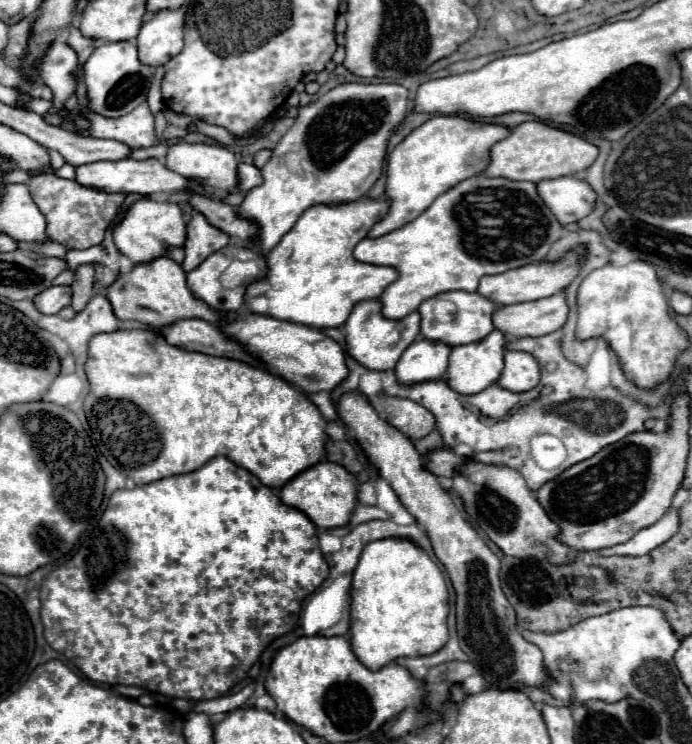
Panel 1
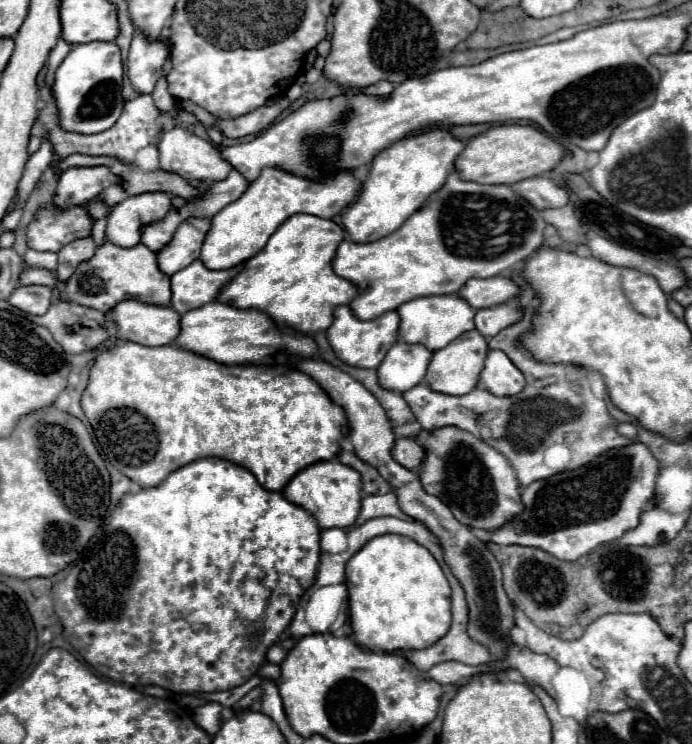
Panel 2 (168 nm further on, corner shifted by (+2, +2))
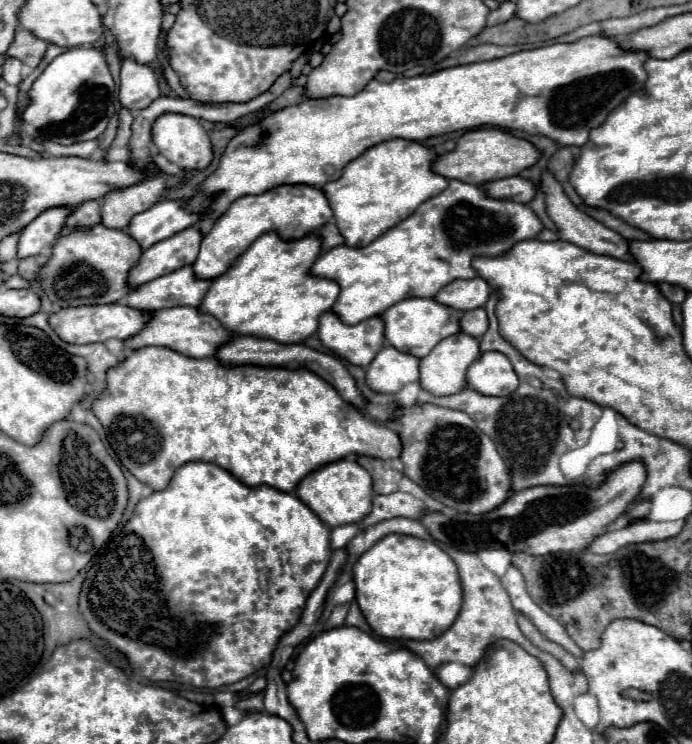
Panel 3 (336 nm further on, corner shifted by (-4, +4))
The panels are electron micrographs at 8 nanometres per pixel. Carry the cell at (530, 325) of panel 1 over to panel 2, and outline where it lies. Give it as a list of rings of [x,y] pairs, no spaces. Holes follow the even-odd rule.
[[[496,305],[496,307],[488,307],[488,309],[478,309],[474,315],[474,325],[476,331],[484,337],[494,337],[494,333],[498,333],[500,329],[504,329],[506,325],[512,325],[514,321],[520,319],[520,309],[514,305]]]

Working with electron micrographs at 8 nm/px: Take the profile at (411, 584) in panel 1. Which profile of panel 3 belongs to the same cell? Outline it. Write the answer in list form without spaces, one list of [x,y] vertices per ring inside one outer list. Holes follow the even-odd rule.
[[[391,534],[388,539],[374,543],[354,565],[354,585],[356,601],[370,629],[382,639],[436,639],[456,621],[462,603],[462,587],[450,555],[436,543],[410,535]]]

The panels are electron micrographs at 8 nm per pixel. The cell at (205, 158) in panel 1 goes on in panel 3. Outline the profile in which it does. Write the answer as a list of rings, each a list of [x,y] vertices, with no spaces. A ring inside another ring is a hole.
[[[160,115],[152,127],[152,141],[158,151],[180,169],[206,169],[214,161],[208,133],[198,119],[188,115]]]

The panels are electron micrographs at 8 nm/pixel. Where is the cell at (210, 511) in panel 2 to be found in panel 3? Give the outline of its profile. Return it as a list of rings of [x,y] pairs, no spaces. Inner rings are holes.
[[[192,461],[192,463],[182,465],[176,471],[176,475],[172,477],[170,485],[164,491],[156,491],[150,497],[140,499],[138,505],[134,507],[132,517],[106,543],[106,547],[100,549],[100,553],[96,555],[94,563],[90,565],[86,573],[80,599],[78,599],[78,611],[86,619],[92,633],[104,639],[112,649],[126,655],[128,665],[134,675],[150,679],[150,681],[176,681],[184,685],[216,689],[216,687],[224,687],[240,679],[246,679],[270,663],[280,637],[298,623],[308,595],[316,589],[316,585],[320,583],[328,567],[330,555],[332,555],[332,549],[330,549],[328,527],[322,525],[322,521],[296,495],[276,491],[274,487],[268,487],[268,485],[248,487],[240,483],[230,471],[214,463]]]

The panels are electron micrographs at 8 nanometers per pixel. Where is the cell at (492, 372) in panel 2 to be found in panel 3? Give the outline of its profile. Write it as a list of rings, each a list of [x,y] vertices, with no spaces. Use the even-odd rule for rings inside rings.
[[[482,353],[468,369],[468,387],[484,395],[512,395],[518,389],[518,375],[504,353]]]

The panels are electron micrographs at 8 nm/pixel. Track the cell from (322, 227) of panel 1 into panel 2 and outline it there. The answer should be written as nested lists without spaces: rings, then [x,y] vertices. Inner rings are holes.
[[[292,215],[268,239],[262,251],[250,257],[242,271],[218,293],[218,301],[236,309],[258,309],[278,327],[294,329],[302,335],[326,331],[334,307],[350,303],[358,289],[332,271],[330,261],[344,239],[344,229],[330,219],[314,215]]]

